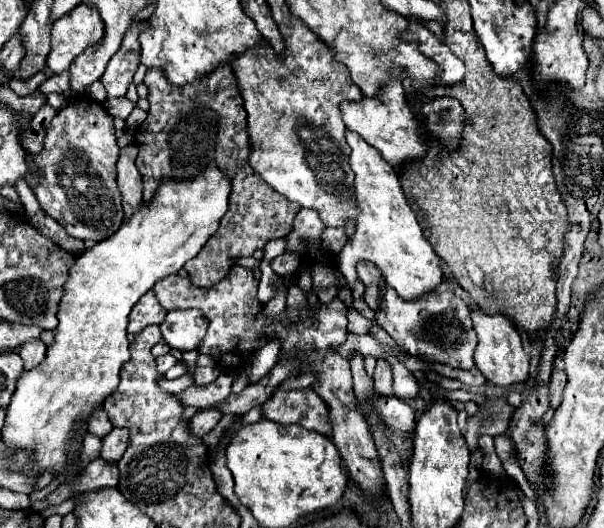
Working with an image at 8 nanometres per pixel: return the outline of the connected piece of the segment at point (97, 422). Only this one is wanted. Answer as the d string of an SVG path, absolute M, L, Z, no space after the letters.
M102 407L94 409L94 413L90 415L90 421L88 421L88 432L102 438L110 432L110 429L113 429L113 426L108 421L106 411Z

